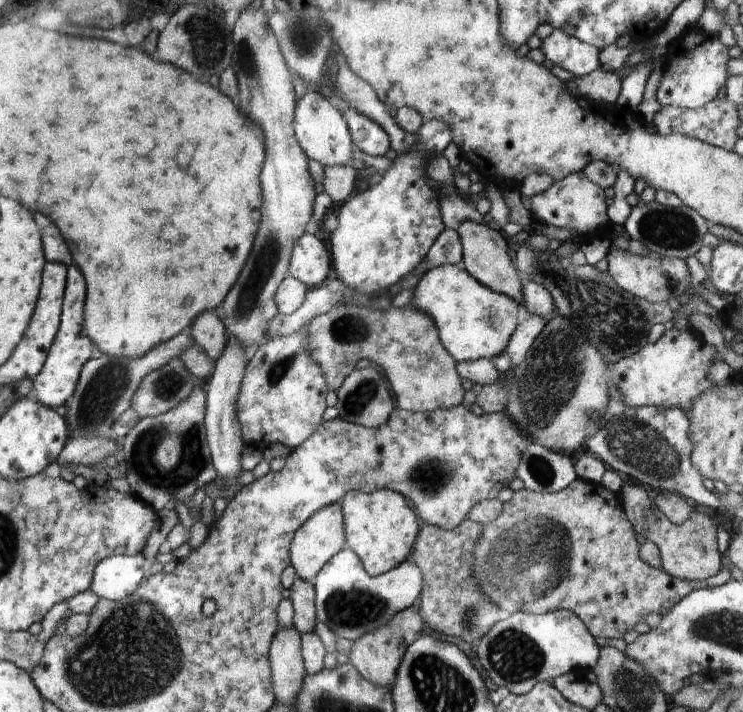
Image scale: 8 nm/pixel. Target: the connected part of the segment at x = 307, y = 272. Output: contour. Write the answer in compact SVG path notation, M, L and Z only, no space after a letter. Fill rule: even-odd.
M304 233L293 246L288 274L308 289L318 287L332 270L331 254L323 241Z

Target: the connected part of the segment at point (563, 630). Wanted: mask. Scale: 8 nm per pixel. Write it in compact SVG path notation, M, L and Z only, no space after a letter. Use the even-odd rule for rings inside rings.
M566 609L544 614L526 614L520 610L492 626L492 630L476 644L478 660L492 682L508 688L515 695L526 694L536 683L552 682L572 670L594 670L601 649L582 620Z

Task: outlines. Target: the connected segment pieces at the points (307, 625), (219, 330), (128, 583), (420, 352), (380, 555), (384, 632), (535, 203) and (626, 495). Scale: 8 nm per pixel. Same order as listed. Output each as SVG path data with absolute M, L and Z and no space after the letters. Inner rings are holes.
M297 578L290 588L290 602L293 604L293 625L300 634L315 630L317 612L315 590L308 581Z
M214 311L201 312L192 322L188 332L193 342L214 362L220 358L229 340L225 324Z
M108 555L95 564L91 591L99 599L122 600L132 594L145 577L147 560L138 555Z
M342 303L313 318L307 324L305 331L307 351L311 359L320 367L329 391L337 392L343 380L354 370L356 362L366 358L384 366L386 371L384 374L390 382L390 389L395 391L398 406L408 412L430 412L434 409L447 409L463 404L466 390L462 387L462 378L457 373L457 362L442 346L433 320L412 305L404 308L391 306L382 310Z
M378 489L371 493L364 490L353 490L348 491L340 503L346 533L346 546L352 549L353 553L362 561L370 576L388 572L402 561L406 561L406 556L410 554L418 536L421 521L400 493L390 489Z
M417 605L401 610L379 629L367 632L353 641L348 654L349 662L366 681L381 687L392 687L392 682L396 680L397 668L402 662L407 646L419 637L424 623Z
M583 170L554 181L544 192L531 198L531 212L535 221L558 228L572 228L574 222L574 230L580 234L594 232L596 228L604 226L609 221L606 209L604 189L594 184Z
M624 481L620 501L636 533L642 534L647 541L657 544L661 556L661 567L669 574L689 581L703 581L720 572L726 563L725 556L720 554L716 542L717 520L715 515L694 510L688 520L674 524L653 501L653 492L637 482Z

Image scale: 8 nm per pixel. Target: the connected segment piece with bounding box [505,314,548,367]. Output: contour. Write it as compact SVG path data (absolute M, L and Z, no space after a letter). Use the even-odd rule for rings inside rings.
M530 314L518 324L505 346L505 350L511 358L511 364L517 367L525 359L529 346L532 346L534 339L542 332L547 322L541 316Z

